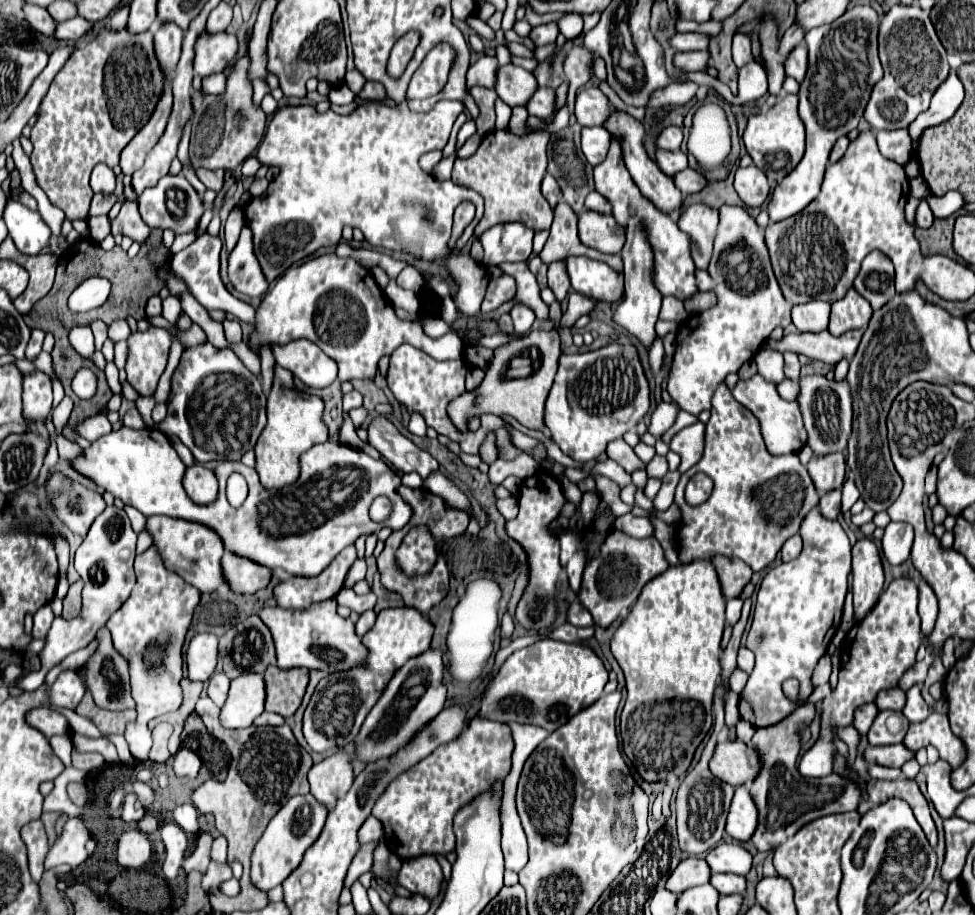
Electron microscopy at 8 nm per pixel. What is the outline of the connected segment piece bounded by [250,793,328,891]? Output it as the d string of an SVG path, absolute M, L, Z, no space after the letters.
M308 793L290 797L290 801L286 801L286 805L270 819L262 839L256 843L251 856L251 882L262 891L270 891L272 887L280 885L300 865L304 851L318 839L326 815L326 805L318 805L318 801L314 801L314 795Z

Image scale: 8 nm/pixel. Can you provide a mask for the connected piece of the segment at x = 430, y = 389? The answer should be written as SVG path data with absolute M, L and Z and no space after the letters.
M400 345L398 349L394 349L394 353L390 355L390 367L388 367L388 373L386 373L386 381L388 381L388 387L394 393L394 397L404 407L408 407L408 411L422 413L426 423L430 427L434 427L438 433L450 437L452 441L458 441L464 453L478 453L482 441L486 441L486 433L498 431L498 429L506 429L506 431L510 431L512 441L516 447L530 454L530 451L533 449L533 442L539 441L516 430L508 421L504 421L502 417L484 414L481 417L481 425L478 431L470 431L470 433L460 433L460 431L454 429L454 425L450 425L450 419L446 415L446 405L454 397L458 397L462 391L466 390L465 378L466 363L464 363L463 359L434 361L434 357L430 357L428 353L422 353L420 349L412 347L412 345Z

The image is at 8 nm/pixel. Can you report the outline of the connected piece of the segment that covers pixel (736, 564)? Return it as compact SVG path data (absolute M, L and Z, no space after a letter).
M712 557L710 559L718 571L720 583L724 587L724 597L732 599L738 597L742 587L750 581L752 569L744 561L734 561L728 557Z

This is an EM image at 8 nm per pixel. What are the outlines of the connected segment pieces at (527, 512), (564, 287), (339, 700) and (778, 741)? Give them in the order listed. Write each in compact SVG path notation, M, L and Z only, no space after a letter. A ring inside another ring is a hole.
M540 469L538 473L522 481L522 489L518 497L520 513L514 521L506 523L508 535L524 545L528 553L528 563L530 563L530 585L524 591L524 597L516 609L516 617L526 629L536 629L536 631L548 629L556 617L556 595L558 595L556 583L560 575L560 559L558 559L560 545L558 545L558 539L552 533L548 533L546 525L558 517L558 511L564 501L566 499L562 495L562 489L556 477Z
M556 261L548 265L548 287L554 291L558 301L564 301L570 291L570 279L566 277L564 261Z
M396 607L384 609L376 617L376 625L362 637L362 643L370 649L370 661L364 667L356 667L348 673L338 673L338 681L334 685L320 687L304 713L304 737L308 745L316 751L328 751L334 747L354 745L360 725L380 699L384 685L394 675L394 669L400 669L410 657L424 653L430 647L434 635L434 625L428 615L420 613L412 607ZM358 689L358 693L356 693Z
M814 705L798 707L786 721L778 725L770 725L768 729L756 729L752 743L762 755L762 771L754 783L750 783L750 793L754 803L758 803L758 829L754 831L752 843L758 851L772 851L776 849L786 837L792 837L802 825L832 813L846 813L856 811L864 789L858 781L832 773L822 779L808 779L802 777L796 769L796 755L800 749L798 729L802 723L810 723L814 717Z

